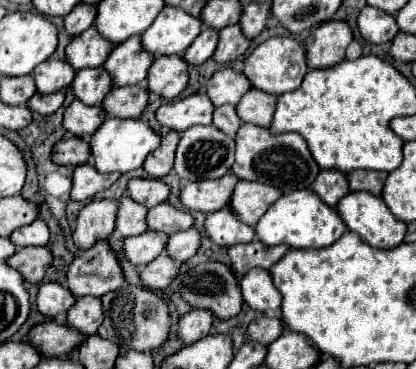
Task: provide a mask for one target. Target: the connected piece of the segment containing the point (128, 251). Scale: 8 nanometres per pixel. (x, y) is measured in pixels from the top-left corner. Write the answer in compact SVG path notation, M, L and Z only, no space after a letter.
M145 231L141 235L123 239L123 255L131 265L143 267L149 261L153 261L157 255L161 255L165 245L167 245L167 235Z

